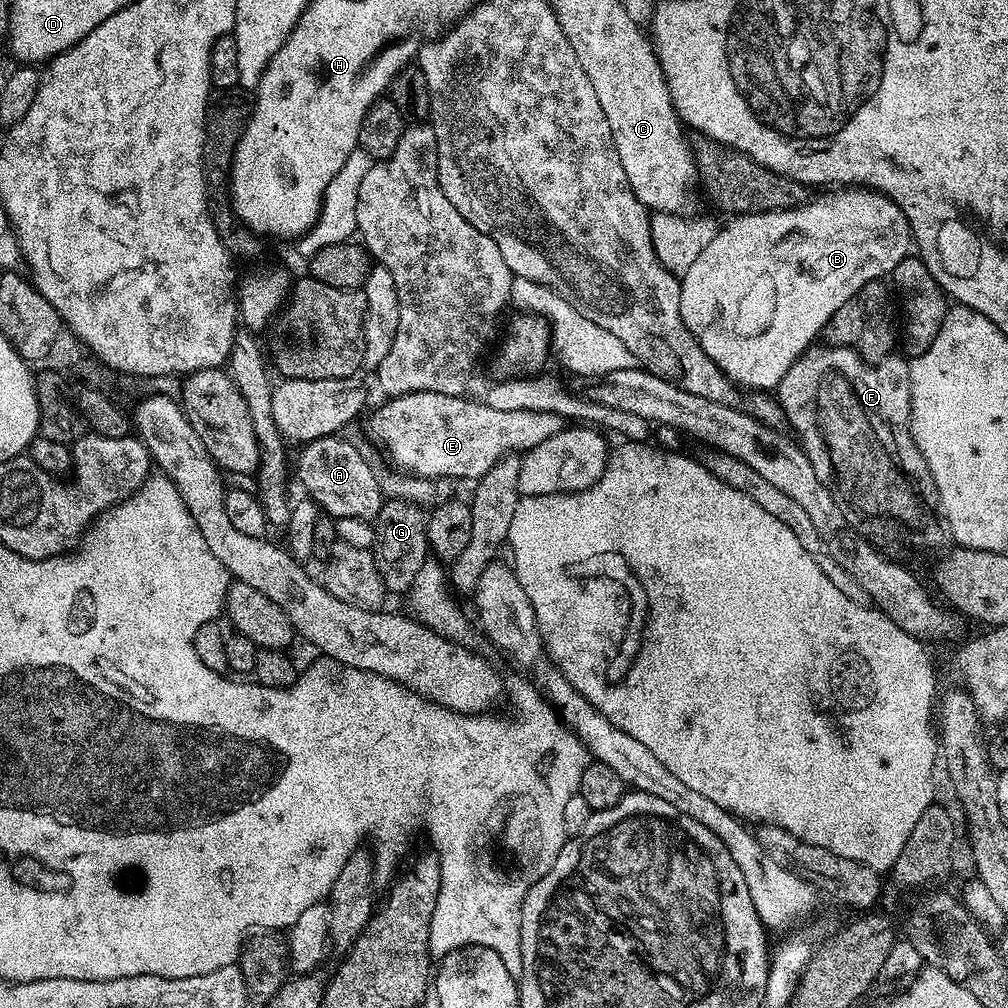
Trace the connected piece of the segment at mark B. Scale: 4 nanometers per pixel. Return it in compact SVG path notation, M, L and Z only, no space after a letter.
M840 186L835 190L828 190L825 196L809 199L807 203L800 204L796 208L778 209L774 212L746 213L733 215L728 225L717 231L710 246L700 249L698 258L679 277L680 281L680 313L682 322L689 328L700 343L700 348L723 371L733 385L745 384L752 390L776 390L779 389L786 370L790 370L793 364L803 352L813 347L815 336L819 337L824 327L830 322L830 318L838 310L838 306L850 302L862 286L866 286L875 280L884 280L891 274L895 267L909 255L910 245L913 243L912 229L908 219L902 214L900 207L889 196L875 190L861 190L856 186Z

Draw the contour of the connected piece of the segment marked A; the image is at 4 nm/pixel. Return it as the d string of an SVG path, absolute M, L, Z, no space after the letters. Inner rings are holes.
M337 434L311 440L299 449L300 461L295 461L294 472L304 484L312 484L310 499L333 518L362 518L375 521L386 503L382 480L376 477L368 460L343 435Z

